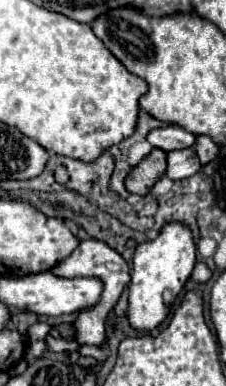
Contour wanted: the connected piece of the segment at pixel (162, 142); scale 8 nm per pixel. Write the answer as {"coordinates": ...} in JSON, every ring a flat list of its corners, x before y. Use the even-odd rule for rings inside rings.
{"coordinates":[[163,126,155,128,147,134,145,138,153,148,161,148,165,152,169,150,181,150,181,148,191,148,195,144,195,136,181,126]]}

